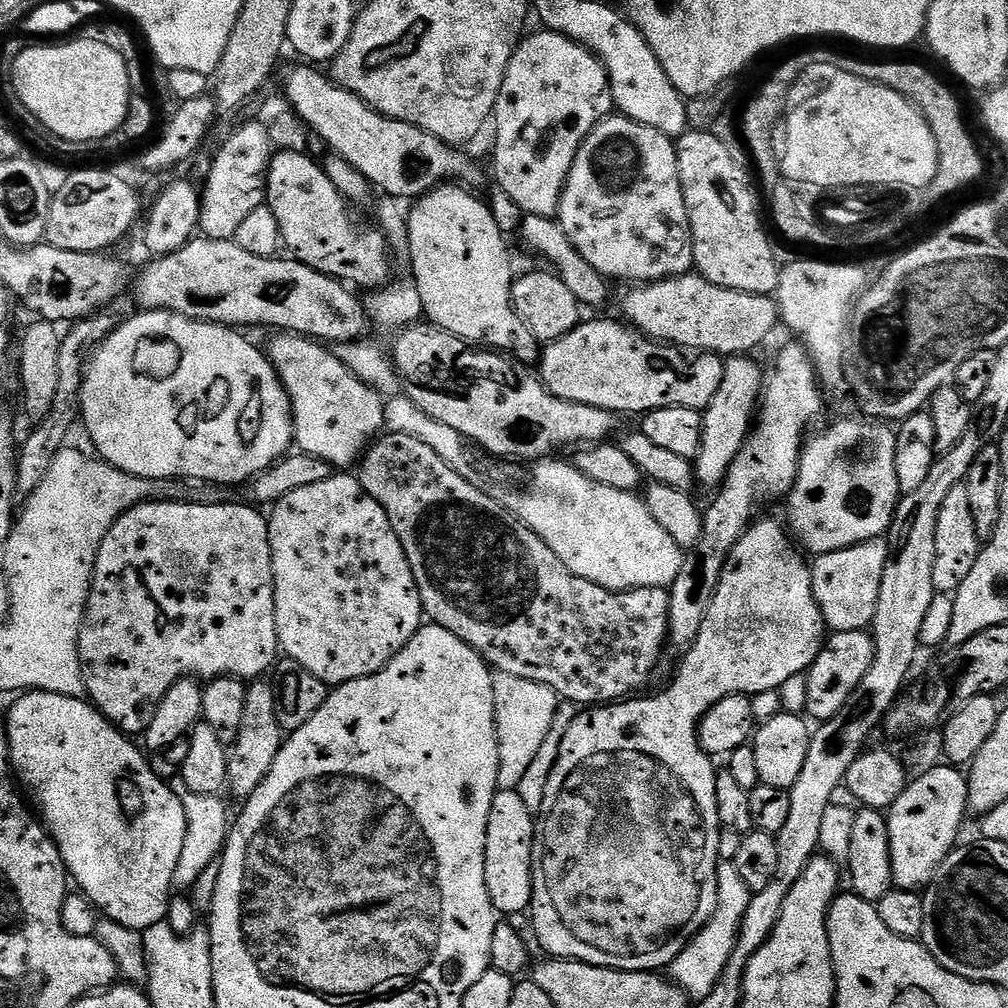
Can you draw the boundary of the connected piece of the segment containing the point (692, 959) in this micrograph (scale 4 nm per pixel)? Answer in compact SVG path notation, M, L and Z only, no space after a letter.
M721 863L717 867L716 877L718 878L718 906L714 914L706 922L704 929L678 954L678 958L674 958L670 966L672 983L682 989L692 1002L704 1000L720 984L726 966L734 954L740 923L742 918L746 918L746 910L754 895L746 886L746 882L742 882L735 863Z

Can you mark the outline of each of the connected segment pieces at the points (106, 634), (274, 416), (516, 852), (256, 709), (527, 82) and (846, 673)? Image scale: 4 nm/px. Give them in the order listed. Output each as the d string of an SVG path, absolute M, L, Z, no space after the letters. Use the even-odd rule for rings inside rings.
M145 502L129 508L112 524L112 529L100 543L96 555L96 569L92 572L92 589L88 595L88 605L84 611L84 624L80 628L80 665L84 675L84 690L87 699L110 723L115 724L125 734L142 734L150 726L156 707L174 686L176 680L199 678L207 682L218 676L233 676L236 680L255 681L264 671L277 663L278 630L276 629L276 607L274 606L274 570L272 551L268 537L268 521L265 513L244 504L210 504L207 502Z
M140 310L135 314L137 316L130 317L125 324L121 323L109 334L107 340L97 347L92 359L88 362L88 371L84 374L84 385L80 391L82 428L84 424L89 438L96 443L97 450L95 451L99 459L106 461L107 464L113 464L118 470L129 472L132 476L181 482L204 480L200 482L208 486L227 486L226 484L247 485L253 476L260 475L267 468L271 468L276 461L289 455L294 444L292 404L288 400L284 384L280 381L280 376L272 365L272 361L240 333L243 331L223 324L207 324L201 320L191 320L173 312Z
M497 791L486 826L486 890L497 913L504 918L527 913L532 907L532 851L537 817L522 802L519 791Z
M256 682L246 694L246 710L242 713L242 726L238 730L238 738L231 745L228 758L227 791L239 798L246 798L258 790L258 786L270 774L270 766L274 766L274 758L278 758L278 750L282 743L282 729L276 711L274 698L276 689L268 682Z
M540 30L537 36L530 36L510 58L496 103L496 184L524 214L552 218L559 213L568 175L576 167L584 139L595 130L599 120L607 121L613 115L614 99L608 72L584 45L551 30Z
M867 631L862 632L832 632L825 639L818 658L806 673L804 684L804 704L808 707L807 715L813 721L823 722L834 718L838 710L858 690L858 682L866 678L866 670L874 662L874 642ZM808 680L808 681L807 681ZM812 716L813 717L812 717Z

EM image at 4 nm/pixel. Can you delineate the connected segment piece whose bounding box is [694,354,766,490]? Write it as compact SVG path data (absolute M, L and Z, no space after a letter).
M741 354L724 360L722 386L718 386L718 394L710 398L710 406L702 413L700 448L694 457L694 480L697 485L705 484L711 490L723 485L734 458L744 449L744 441L754 427L754 409L762 400L766 372L752 358L751 355Z

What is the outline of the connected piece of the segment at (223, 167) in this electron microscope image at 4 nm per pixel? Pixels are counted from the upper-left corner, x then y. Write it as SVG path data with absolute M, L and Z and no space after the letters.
M246 124L234 136L220 148L216 160L211 161L206 173L208 181L202 184L202 195L200 198L200 231L201 237L210 240L230 240L238 234L238 226L242 226L242 221L258 210L260 204L265 203L266 189L268 187L268 167L272 165L274 149L272 139L267 127L260 124Z

